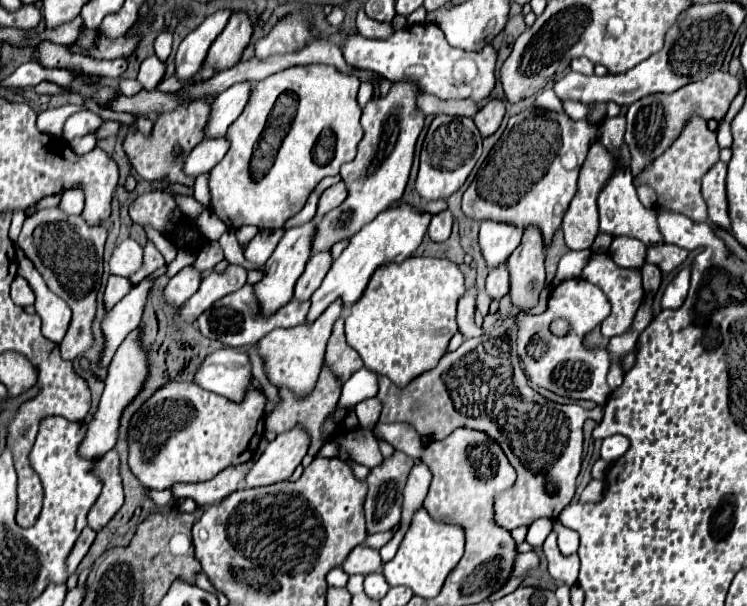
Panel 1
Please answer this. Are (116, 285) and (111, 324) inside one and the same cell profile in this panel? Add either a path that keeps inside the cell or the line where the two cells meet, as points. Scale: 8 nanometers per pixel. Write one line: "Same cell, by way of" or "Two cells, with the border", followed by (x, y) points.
Two cells, with the border (107, 312), (113, 309), (120, 299), (128, 295), (130, 289), (134, 286)

